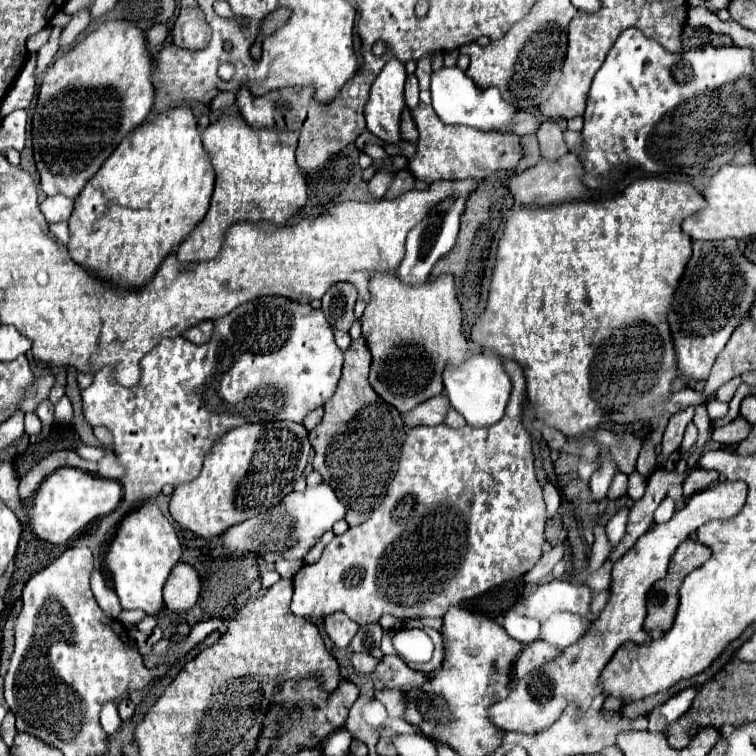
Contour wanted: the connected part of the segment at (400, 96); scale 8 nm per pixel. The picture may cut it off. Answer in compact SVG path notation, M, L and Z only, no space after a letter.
M396 58L390 60L374 80L366 102L366 128L386 144L394 144L402 138L400 116L406 108L404 80L404 64Z

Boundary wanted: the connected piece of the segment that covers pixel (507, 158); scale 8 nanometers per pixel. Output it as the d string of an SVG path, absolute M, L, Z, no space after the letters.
M420 104L412 110L412 118L420 130L418 152L408 162L410 172L432 184L436 180L464 180L464 178L490 178L498 170L516 170L522 160L522 148L516 134L484 134L472 127L444 124L432 106Z

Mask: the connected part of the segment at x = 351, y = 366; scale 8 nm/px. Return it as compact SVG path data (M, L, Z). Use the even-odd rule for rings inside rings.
M358 338L344 352L342 378L338 382L336 394L324 404L326 414L322 422L310 432L310 444L316 452L312 466L346 504L348 510L344 518L350 526L362 524L372 514L372 510L380 506L386 488L398 470L398 460L406 438L400 412L386 404L372 390L368 382L368 370L368 346L364 338Z

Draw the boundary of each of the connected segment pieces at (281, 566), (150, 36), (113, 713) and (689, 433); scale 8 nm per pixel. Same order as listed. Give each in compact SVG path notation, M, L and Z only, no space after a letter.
M281 559L275 563L275 569L282 578L293 578L294 574L304 565L301 560Z
M156 24L152 26L148 32L146 32L146 44L148 44L148 50L154 50L156 46L162 46L164 40L166 40L166 26L164 24Z
M112 702L104 704L104 710L100 712L100 722L102 722L102 728L104 728L104 732L106 732L108 736L112 736L112 734L118 732L122 720L120 720L120 716L118 716L116 704L112 704Z
M688 424L686 432L684 432L684 440L682 440L682 446L680 446L680 452L686 452L698 438L698 428L694 424Z

